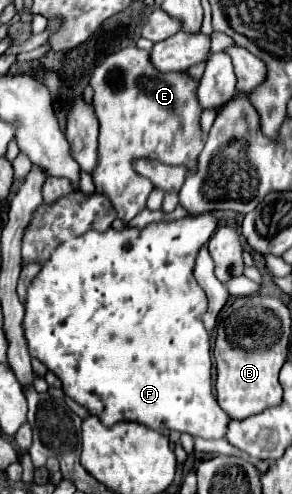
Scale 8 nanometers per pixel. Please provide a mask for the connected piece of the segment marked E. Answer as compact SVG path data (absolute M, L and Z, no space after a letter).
M127 46L97 66L91 86L95 90L93 106L101 124L97 148L99 162L91 178L95 190L109 196L117 216L127 224L145 208L147 196L153 190L153 184L135 172L133 162L137 158L185 166L191 174L197 170L197 158L205 146L199 124L203 112L197 102L199 80L193 80L187 72L161 74L151 66L149 50Z

